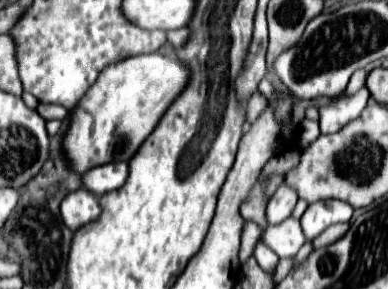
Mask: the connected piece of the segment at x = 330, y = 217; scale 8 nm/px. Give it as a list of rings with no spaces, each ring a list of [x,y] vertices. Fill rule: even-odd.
[[[324,200],[324,202],[310,204],[300,218],[304,236],[308,240],[314,240],[328,226],[338,224],[338,222],[350,222],[352,212],[354,212],[354,208],[340,200]]]

